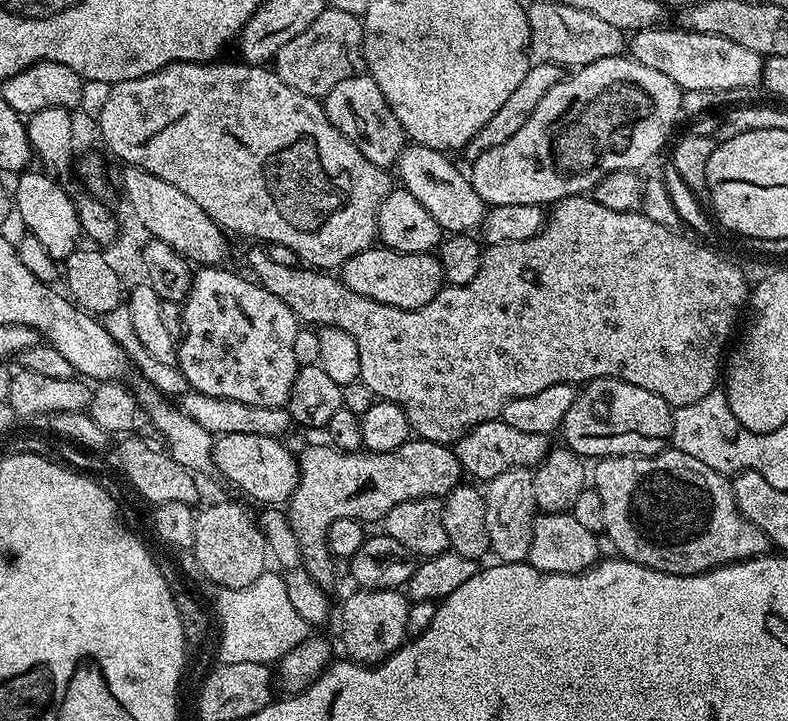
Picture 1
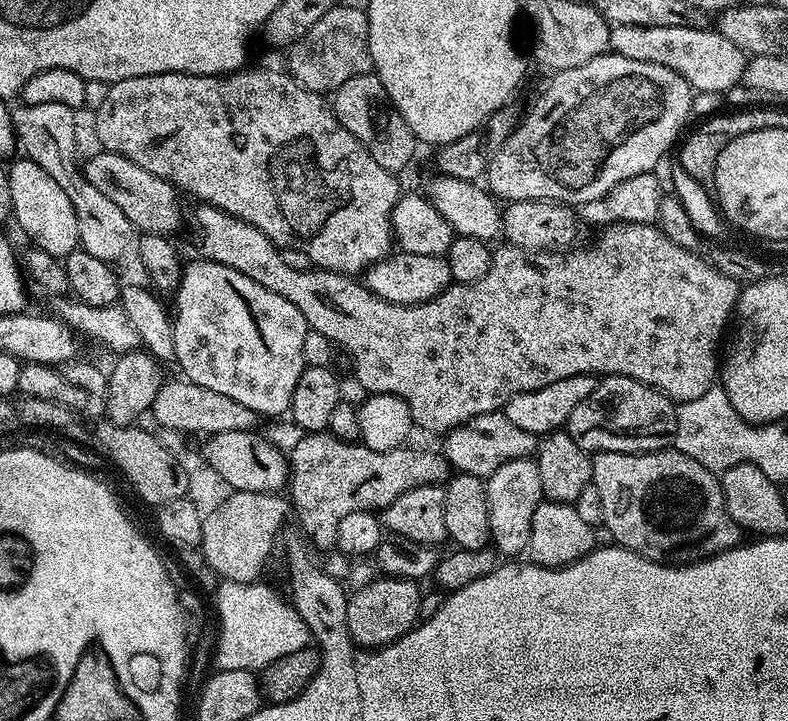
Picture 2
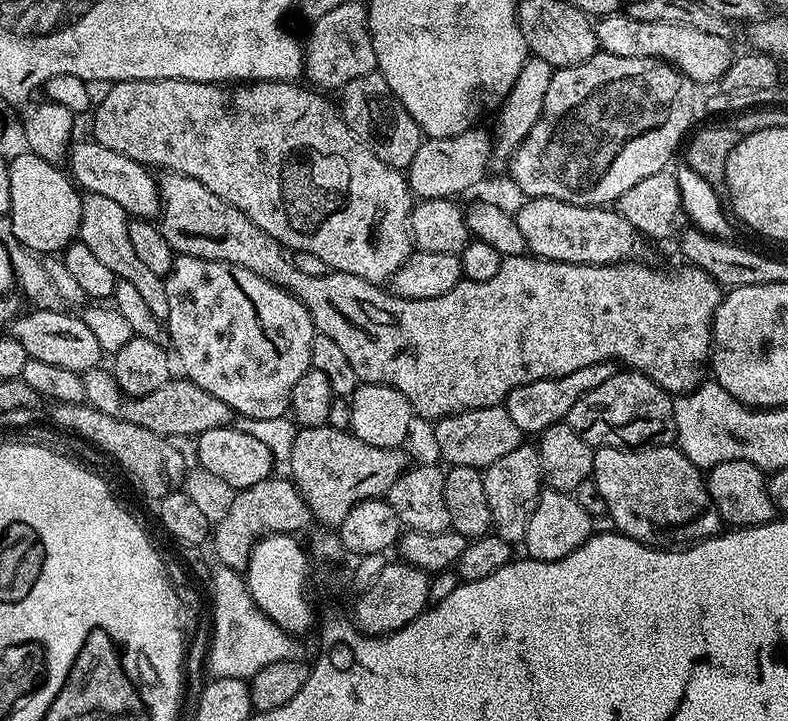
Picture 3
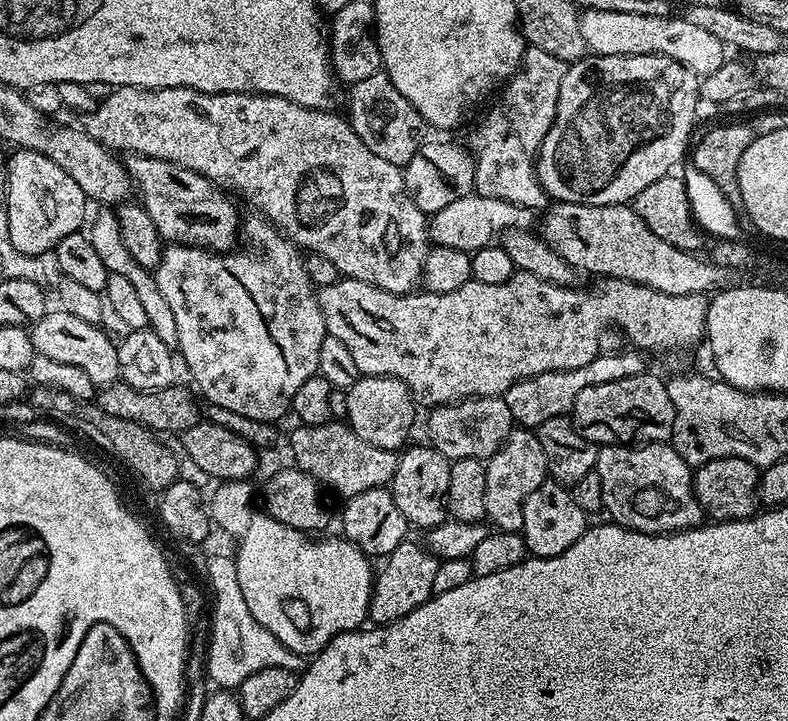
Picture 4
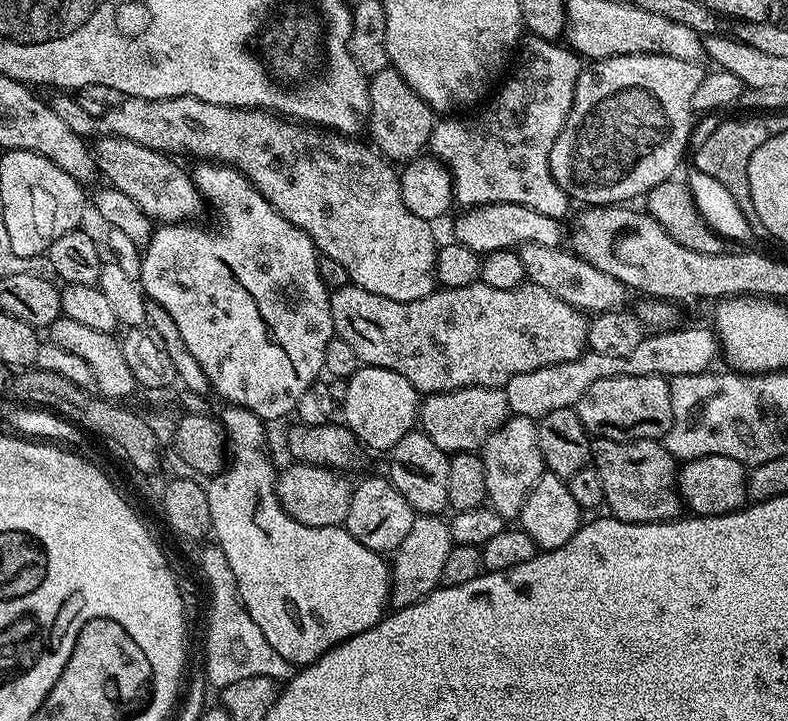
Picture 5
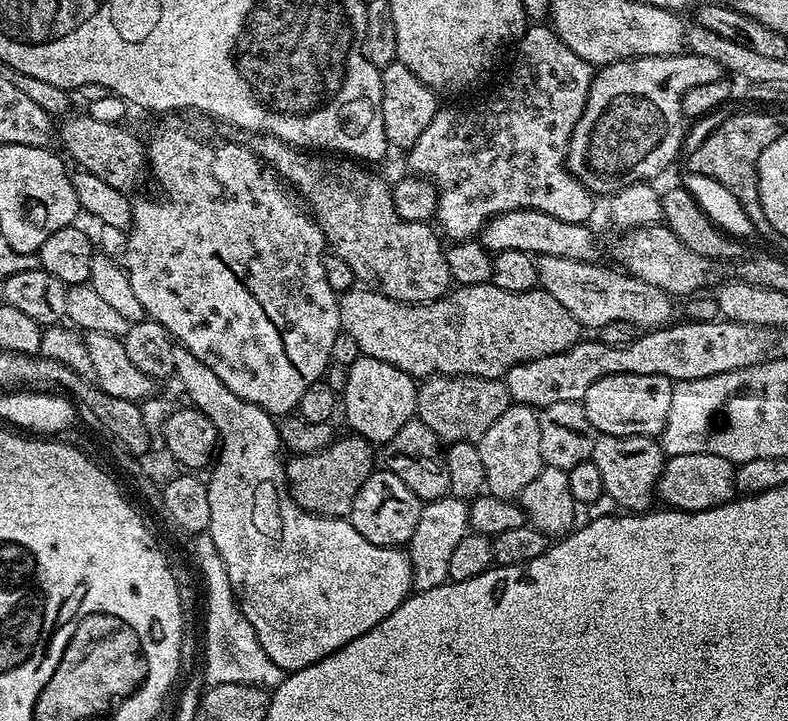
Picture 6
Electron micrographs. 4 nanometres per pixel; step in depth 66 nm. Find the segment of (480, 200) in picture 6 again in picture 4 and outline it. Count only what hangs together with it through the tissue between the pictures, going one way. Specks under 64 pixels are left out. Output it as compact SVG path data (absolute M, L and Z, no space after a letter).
M525 47L520 67L499 93L500 101L485 114L484 121L466 140L472 157L476 159L474 188L479 195L514 202L533 210L549 207L550 197L536 177L536 157L540 154L542 138L546 138L558 110L558 90L562 90L565 67L566 64L553 54Z

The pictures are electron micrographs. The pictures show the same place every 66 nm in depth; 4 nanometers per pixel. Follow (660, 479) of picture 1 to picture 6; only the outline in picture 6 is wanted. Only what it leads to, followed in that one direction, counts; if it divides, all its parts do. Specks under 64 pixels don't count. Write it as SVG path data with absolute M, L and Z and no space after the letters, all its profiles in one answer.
M597 435L592 451L594 466L602 473L604 495L628 514L639 514L653 507L652 496L657 495L660 475L666 463L659 439L651 436Z

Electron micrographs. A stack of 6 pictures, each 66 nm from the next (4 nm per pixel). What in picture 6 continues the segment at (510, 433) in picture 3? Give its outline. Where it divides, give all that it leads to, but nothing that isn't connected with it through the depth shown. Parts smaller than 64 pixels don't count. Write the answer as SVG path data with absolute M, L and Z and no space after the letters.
M430 376L416 393L416 416L445 445L478 442L498 417L508 409L508 391L503 379L487 380L477 376Z

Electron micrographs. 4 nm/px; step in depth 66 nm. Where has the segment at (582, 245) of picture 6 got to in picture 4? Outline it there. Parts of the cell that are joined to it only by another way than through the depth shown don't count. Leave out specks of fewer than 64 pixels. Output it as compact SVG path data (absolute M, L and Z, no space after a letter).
M469 194L458 198L458 202L450 202L450 206L442 206L442 210L431 213L428 220L428 238L433 245L450 246L454 250L471 254L503 237L507 228L531 229L537 220L537 213L526 206L518 206L514 202L498 198Z

